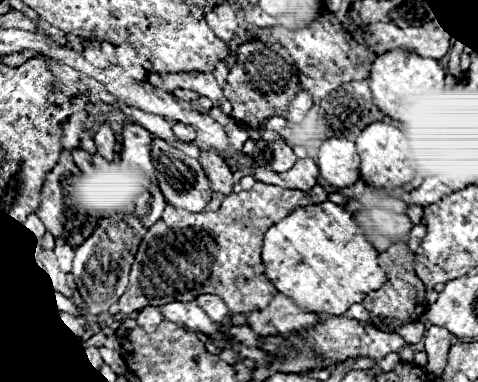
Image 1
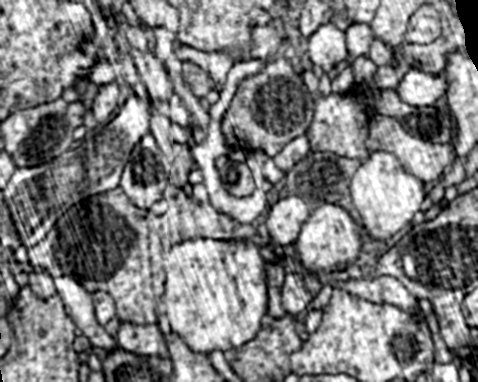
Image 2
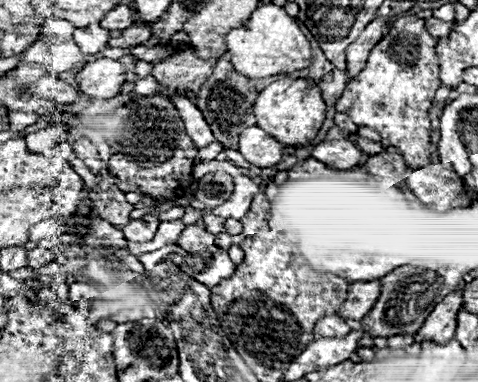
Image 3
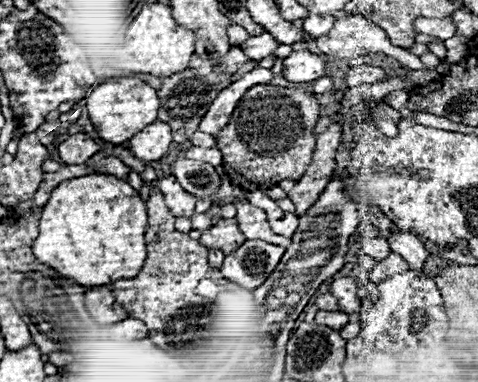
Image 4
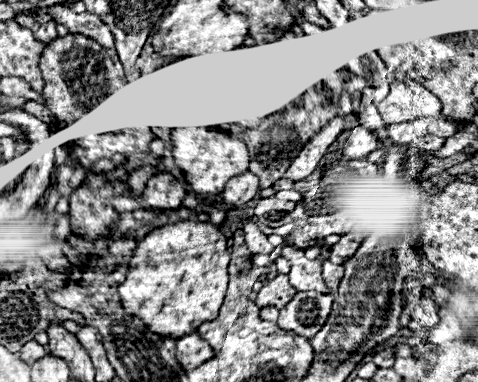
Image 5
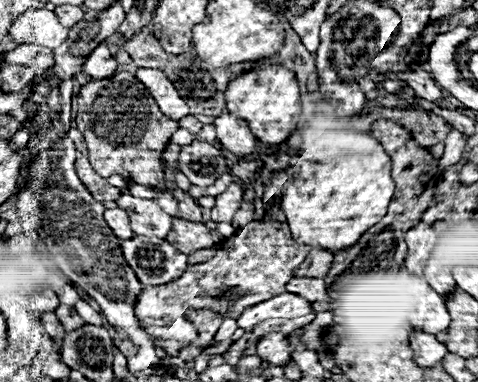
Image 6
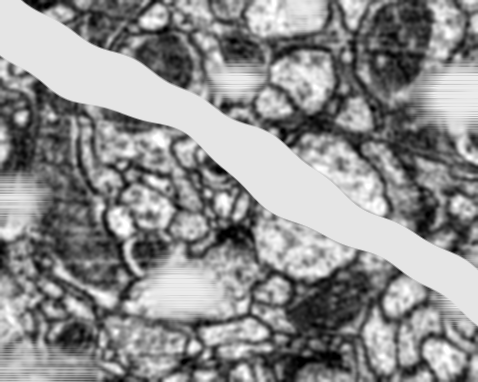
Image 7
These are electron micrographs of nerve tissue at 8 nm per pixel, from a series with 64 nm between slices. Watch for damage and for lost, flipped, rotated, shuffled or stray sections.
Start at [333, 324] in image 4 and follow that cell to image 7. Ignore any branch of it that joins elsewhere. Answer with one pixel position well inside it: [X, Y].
[53, 311]

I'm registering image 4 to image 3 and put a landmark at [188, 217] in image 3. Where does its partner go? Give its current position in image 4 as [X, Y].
[233, 209]

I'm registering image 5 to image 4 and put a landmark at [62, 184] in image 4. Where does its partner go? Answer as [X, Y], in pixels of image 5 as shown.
[152, 229]

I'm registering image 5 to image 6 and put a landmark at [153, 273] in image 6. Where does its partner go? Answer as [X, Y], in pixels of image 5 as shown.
[306, 325]

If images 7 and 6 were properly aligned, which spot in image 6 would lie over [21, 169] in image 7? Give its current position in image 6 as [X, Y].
[22, 185]

